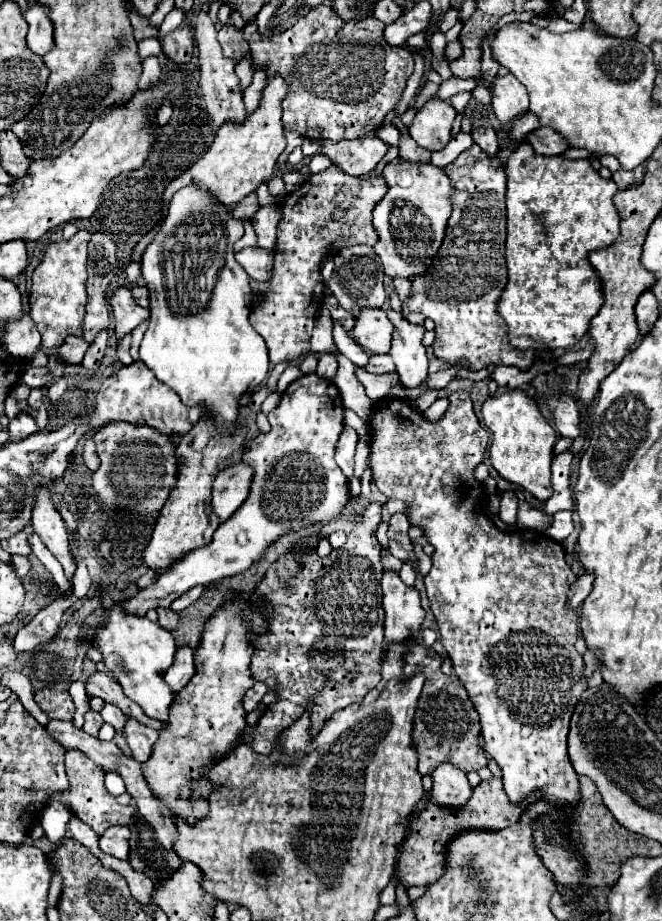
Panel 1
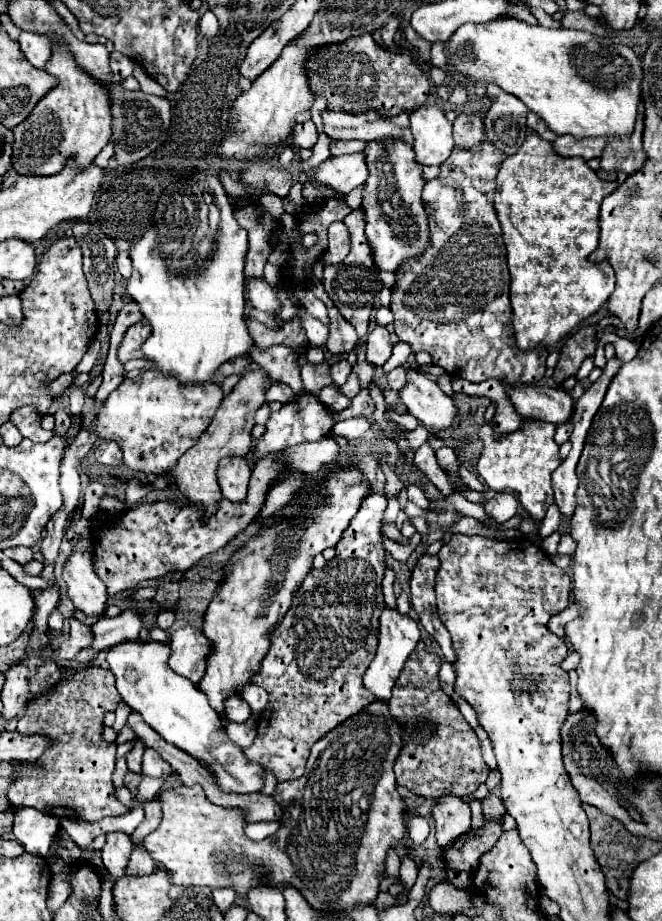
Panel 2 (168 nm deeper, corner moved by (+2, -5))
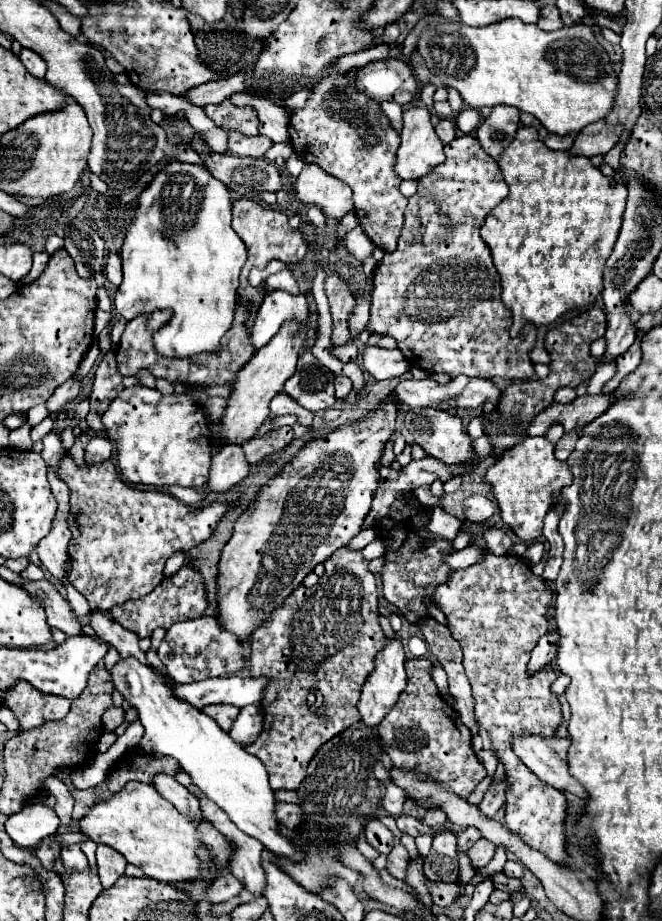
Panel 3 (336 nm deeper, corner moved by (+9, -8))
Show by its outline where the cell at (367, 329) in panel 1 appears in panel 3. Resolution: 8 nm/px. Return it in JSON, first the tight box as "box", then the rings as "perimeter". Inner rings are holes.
{"box":[363,345,409,379],"perimeter":[[[367,345],[363,351],[363,367],[375,377],[375,379],[393,379],[401,377],[409,371],[409,363],[405,361],[403,353],[399,349],[385,349],[377,345]]]}

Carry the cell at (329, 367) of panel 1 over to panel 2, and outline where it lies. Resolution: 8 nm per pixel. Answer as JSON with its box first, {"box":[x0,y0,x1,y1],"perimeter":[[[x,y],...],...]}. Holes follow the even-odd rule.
{"box":[330,360,352,386],"perimeter":[[[340,360],[340,362],[332,364],[330,372],[332,372],[332,380],[334,380],[334,384],[342,386],[342,384],[348,380],[348,374],[352,372],[352,366],[350,366],[348,360]]]}

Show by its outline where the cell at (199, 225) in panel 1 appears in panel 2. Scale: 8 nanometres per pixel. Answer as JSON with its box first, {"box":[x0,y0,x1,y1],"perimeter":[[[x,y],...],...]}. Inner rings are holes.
{"box":[126,174,254,384],"perimeter":[[[196,174],[188,180],[180,180],[180,182],[174,182],[172,186],[168,186],[158,204],[156,204],[156,214],[154,214],[154,224],[148,228],[148,232],[130,246],[130,260],[132,260],[132,276],[126,284],[126,294],[128,298],[132,298],[138,306],[140,306],[140,312],[142,316],[150,322],[152,326],[152,334],[150,338],[142,344],[142,352],[146,356],[146,360],[150,360],[152,364],[158,366],[158,370],[166,376],[174,376],[178,378],[182,384],[188,384],[188,382],[206,382],[224,362],[236,358],[236,356],[244,356],[244,354],[250,354],[250,348],[254,346],[252,338],[248,336],[248,328],[246,328],[246,322],[242,318],[242,312],[244,312],[244,262],[246,262],[246,252],[248,252],[248,234],[242,226],[238,226],[238,222],[234,220],[234,210],[232,210],[232,202],[220,182],[220,178],[216,174]]]}

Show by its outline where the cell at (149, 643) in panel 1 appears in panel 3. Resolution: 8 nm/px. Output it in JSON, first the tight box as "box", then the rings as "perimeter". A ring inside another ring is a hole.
{"box":[111,657,305,861],"perimeter":[[[125,657],[113,665],[111,681],[123,699],[137,709],[139,721],[145,727],[145,735],[139,745],[147,753],[177,759],[193,783],[213,803],[217,803],[243,833],[259,839],[271,853],[289,857],[293,861],[301,861],[305,857],[299,849],[293,849],[293,845],[281,837],[277,829],[279,823],[273,817],[273,789],[269,787],[265,765],[255,755],[247,753],[239,743],[235,743],[229,733],[225,733],[201,709],[179,699],[173,693],[175,683],[169,681],[159,669],[143,665],[135,657]]]}

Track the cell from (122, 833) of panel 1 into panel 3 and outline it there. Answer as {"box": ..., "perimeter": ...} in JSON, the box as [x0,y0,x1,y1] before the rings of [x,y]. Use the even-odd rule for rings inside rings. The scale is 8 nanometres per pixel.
{"box":[97,845,127,889],"perimeter":[[[109,845],[97,847],[97,867],[103,889],[109,889],[121,875],[125,875],[125,865],[127,861],[115,849],[109,849]]]}

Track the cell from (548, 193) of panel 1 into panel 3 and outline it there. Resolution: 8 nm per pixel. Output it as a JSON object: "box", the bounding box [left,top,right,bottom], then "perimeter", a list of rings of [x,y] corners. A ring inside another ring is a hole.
{"box":[481,127,627,337],"perimeter":[[[519,127],[513,143],[499,159],[509,195],[487,213],[481,225],[481,237],[491,247],[493,263],[501,275],[501,299],[513,313],[511,337],[517,337],[527,323],[535,327],[551,325],[567,311],[583,311],[595,305],[603,289],[603,269],[617,241],[627,187],[613,177],[605,177],[585,157],[569,157],[565,151],[553,151],[539,139],[535,127]]]}

